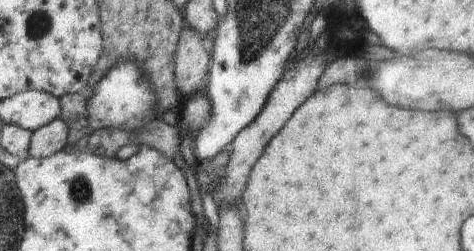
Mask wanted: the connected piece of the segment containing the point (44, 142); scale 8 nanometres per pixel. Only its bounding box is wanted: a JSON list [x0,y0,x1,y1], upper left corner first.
[28,118,68,158]

